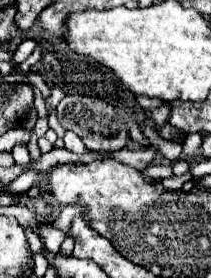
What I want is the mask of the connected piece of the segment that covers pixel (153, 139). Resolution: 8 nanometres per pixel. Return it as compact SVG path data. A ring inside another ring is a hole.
M145 126L142 133L147 137L152 146L156 146L161 154L170 161L176 161L182 155L182 144L179 142L162 139L153 129Z

